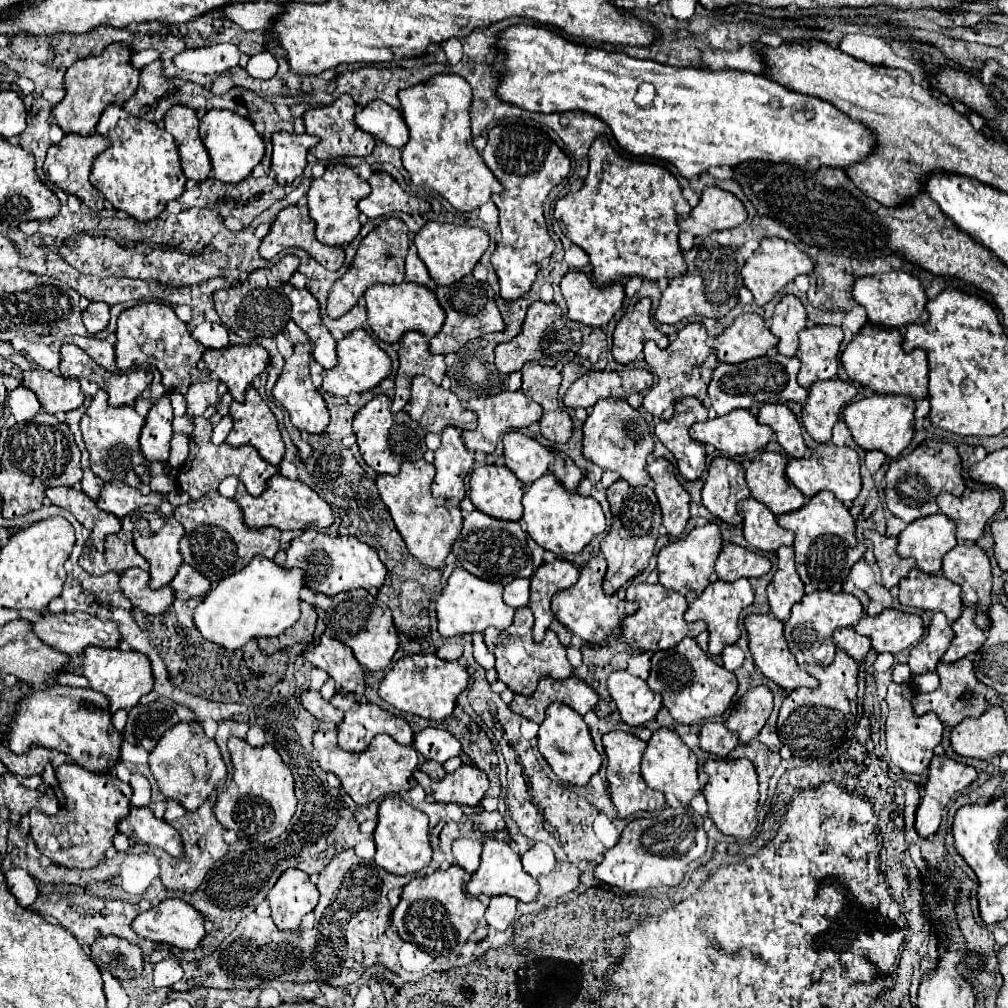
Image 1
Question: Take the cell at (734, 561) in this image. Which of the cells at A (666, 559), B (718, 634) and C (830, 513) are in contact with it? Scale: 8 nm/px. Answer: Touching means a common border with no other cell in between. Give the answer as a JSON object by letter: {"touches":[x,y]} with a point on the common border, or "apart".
{"A":{"touches":[715,559]},"B":{"touches":[731,580]},"C":"apart"}

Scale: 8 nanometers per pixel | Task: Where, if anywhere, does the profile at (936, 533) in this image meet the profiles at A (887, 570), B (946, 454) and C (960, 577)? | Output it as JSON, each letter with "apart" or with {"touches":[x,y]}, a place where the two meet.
{"A":{"touches":[903,557]},"B":{"touches":[922,517]},"C":{"touches":[943,556]}}

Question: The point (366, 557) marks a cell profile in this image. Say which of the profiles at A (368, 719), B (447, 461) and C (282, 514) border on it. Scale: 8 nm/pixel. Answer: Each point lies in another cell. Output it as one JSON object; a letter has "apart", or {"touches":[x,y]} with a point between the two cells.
{"A":"apart","B":"apart","C":{"touches":[312,527]}}

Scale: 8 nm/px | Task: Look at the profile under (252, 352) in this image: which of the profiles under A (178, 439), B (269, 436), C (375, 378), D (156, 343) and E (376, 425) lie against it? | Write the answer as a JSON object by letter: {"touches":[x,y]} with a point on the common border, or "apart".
{"A":"apart","B":{"touches":[244,395]},"C":"apart","D":{"touches":[198,363]},"E":"apart"}

